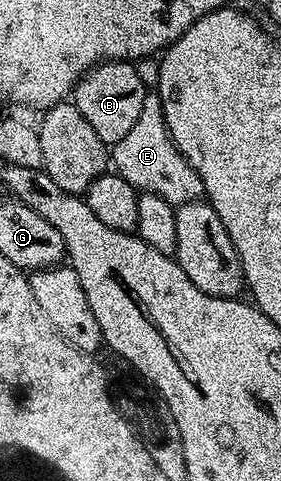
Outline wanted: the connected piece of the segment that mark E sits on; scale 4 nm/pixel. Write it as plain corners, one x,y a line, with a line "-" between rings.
148,91
137,123
130,128
129,134
125,134
125,138
121,138
121,142
110,149
110,163
113,168
115,166
117,175
125,178
125,182
129,182
136,190
157,194
170,204
194,204
204,195
203,183
197,170
193,170
193,166
171,141
158,91

